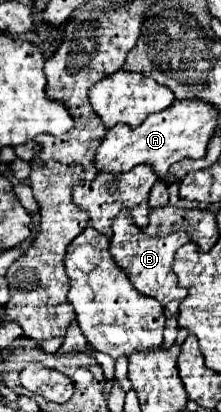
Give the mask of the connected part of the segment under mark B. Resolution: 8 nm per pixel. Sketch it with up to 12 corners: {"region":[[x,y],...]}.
{"region":[[119,213],[109,251],[139,293],[185,297],[171,269],[185,231],[149,237]]}

